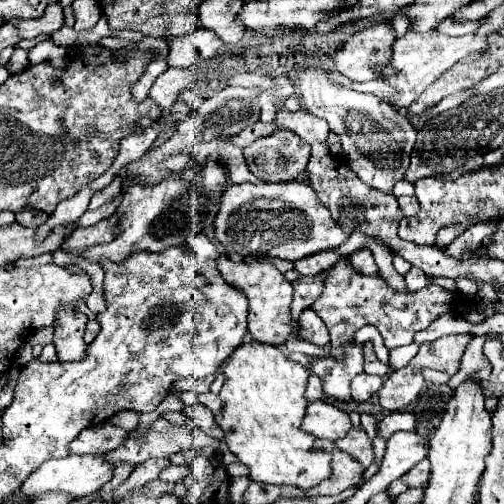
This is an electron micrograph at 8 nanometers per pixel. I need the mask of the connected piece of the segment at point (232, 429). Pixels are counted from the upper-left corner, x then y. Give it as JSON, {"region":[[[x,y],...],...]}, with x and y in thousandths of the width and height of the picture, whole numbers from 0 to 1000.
{"region":[[[482,681],[450,720],[442,720],[442,740],[450,748],[435,788],[442,796],[442,859],[446,879],[458,895],[498,931],[494,946],[514,958],[546,958],[546,962],[589,962],[597,970],[617,970],[637,958],[657,938],[657,903],[629,895],[621,899],[625,867],[597,851],[601,823],[609,812],[605,768],[609,768],[609,736],[601,724],[577,716],[554,692],[526,681]]]}

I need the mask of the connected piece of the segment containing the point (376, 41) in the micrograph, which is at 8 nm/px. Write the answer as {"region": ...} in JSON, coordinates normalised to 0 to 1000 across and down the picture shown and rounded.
{"region":[[[748,46],[724,54],[720,62],[708,62],[700,73],[673,89],[661,113],[665,133],[677,149],[692,153],[696,161],[748,157],[748,145],[740,141],[744,129],[760,133],[760,145],[772,149],[776,137],[768,129],[776,117],[780,81],[784,65],[776,50]]]}

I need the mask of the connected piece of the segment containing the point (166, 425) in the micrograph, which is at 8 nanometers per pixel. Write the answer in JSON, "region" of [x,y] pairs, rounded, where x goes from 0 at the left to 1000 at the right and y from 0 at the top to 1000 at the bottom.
{"region":[[[319,827],[300,843],[284,871],[276,871],[268,859],[256,859],[248,883],[212,899],[204,911],[212,919],[252,915],[276,923],[300,907],[339,907],[343,899],[367,891],[383,891],[379,843],[347,843]]]}

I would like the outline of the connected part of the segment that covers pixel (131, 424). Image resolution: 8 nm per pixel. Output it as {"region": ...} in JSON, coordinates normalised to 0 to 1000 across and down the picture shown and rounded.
{"region":[[[244,815],[244,819],[232,819],[224,831],[220,831],[224,843],[236,843],[252,855],[264,855],[276,839],[276,819],[272,815]]]}

